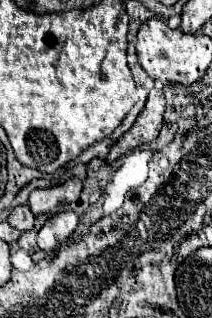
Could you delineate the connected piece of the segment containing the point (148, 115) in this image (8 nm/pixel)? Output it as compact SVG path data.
M152 89L142 113L136 119L136 123L114 143L114 147L110 149L106 161L114 163L120 155L136 149L140 145L146 145L146 143L154 141L158 137L158 133L160 133L160 127L162 127L164 107L166 107L164 95L160 91L156 91L156 89Z

